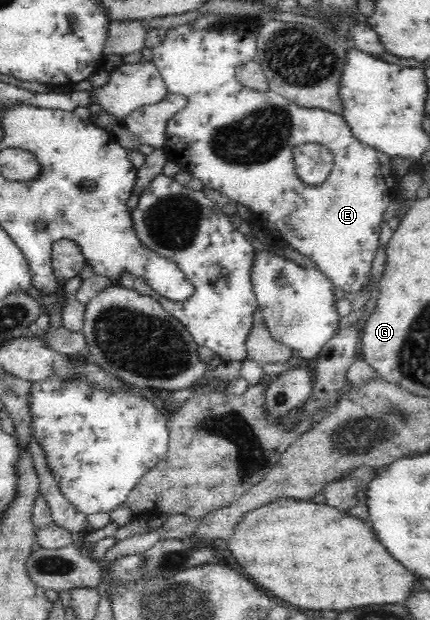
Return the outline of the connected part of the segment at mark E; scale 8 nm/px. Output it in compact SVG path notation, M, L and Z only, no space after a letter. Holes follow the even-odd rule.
M243 16L239 22L236 22L231 27L216 23L207 28L196 30L196 28L192 28L192 23L188 23L166 30L166 36L163 42L153 48L152 61L158 67L164 82L167 84L167 91L172 94L186 97L186 99L188 99L188 104L168 121L165 130L166 140L162 146L163 152L168 159L177 162L182 171L189 172L199 179L204 187L217 190L242 206L248 207L250 212L252 212L252 217L260 220L260 224L262 224L264 228L268 228L270 232L273 232L276 236L280 236L284 242L287 242L292 246L295 251L314 261L314 263L316 263L316 268L322 271L322 273L332 281L334 286L342 288L348 296L352 293L358 293L362 290L362 286L370 280L370 268L372 268L372 262L376 256L375 253L379 248L380 224L383 222L384 213L388 210L388 207L392 204L392 200L396 197L394 192L399 190L398 182L400 182L400 178L395 175L393 171L393 158L384 152L380 152L379 150L376 150L371 146L366 146L363 142L356 140L351 128L341 114L334 114L333 112L322 110L321 108L302 108L301 106L298 106L298 104L290 102L286 96L278 95L277 92L270 90L266 92L256 92L250 88L246 88L236 78L238 66L242 66L246 60L256 58L257 26L261 24L262 20L260 20L260 17L258 17L258 19L252 19L252 17ZM306 142L323 144L330 149L334 156L333 168L327 180L318 186L304 184L298 178L295 171L293 148L297 147L298 144L304 144Z

